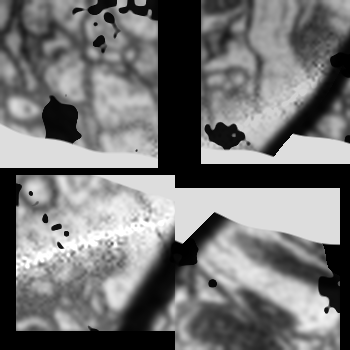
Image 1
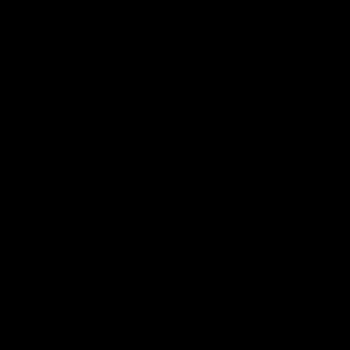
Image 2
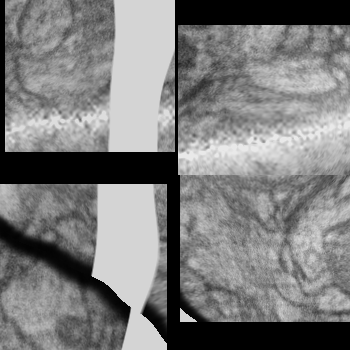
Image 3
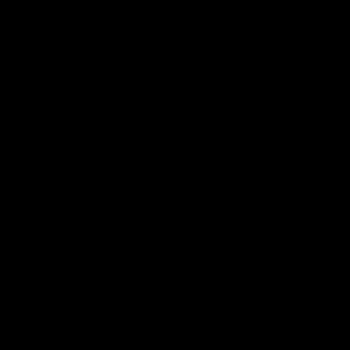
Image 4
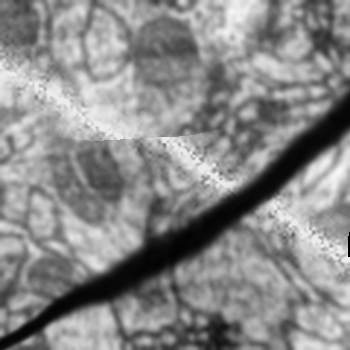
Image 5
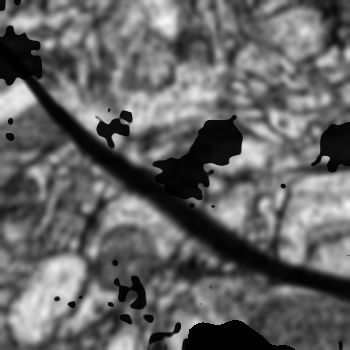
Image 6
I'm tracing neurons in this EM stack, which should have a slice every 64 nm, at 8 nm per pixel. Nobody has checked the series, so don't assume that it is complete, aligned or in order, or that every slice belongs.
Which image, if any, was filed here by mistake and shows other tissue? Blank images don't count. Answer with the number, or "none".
1

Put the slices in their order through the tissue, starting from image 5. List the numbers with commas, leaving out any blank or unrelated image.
5, 3, 6

